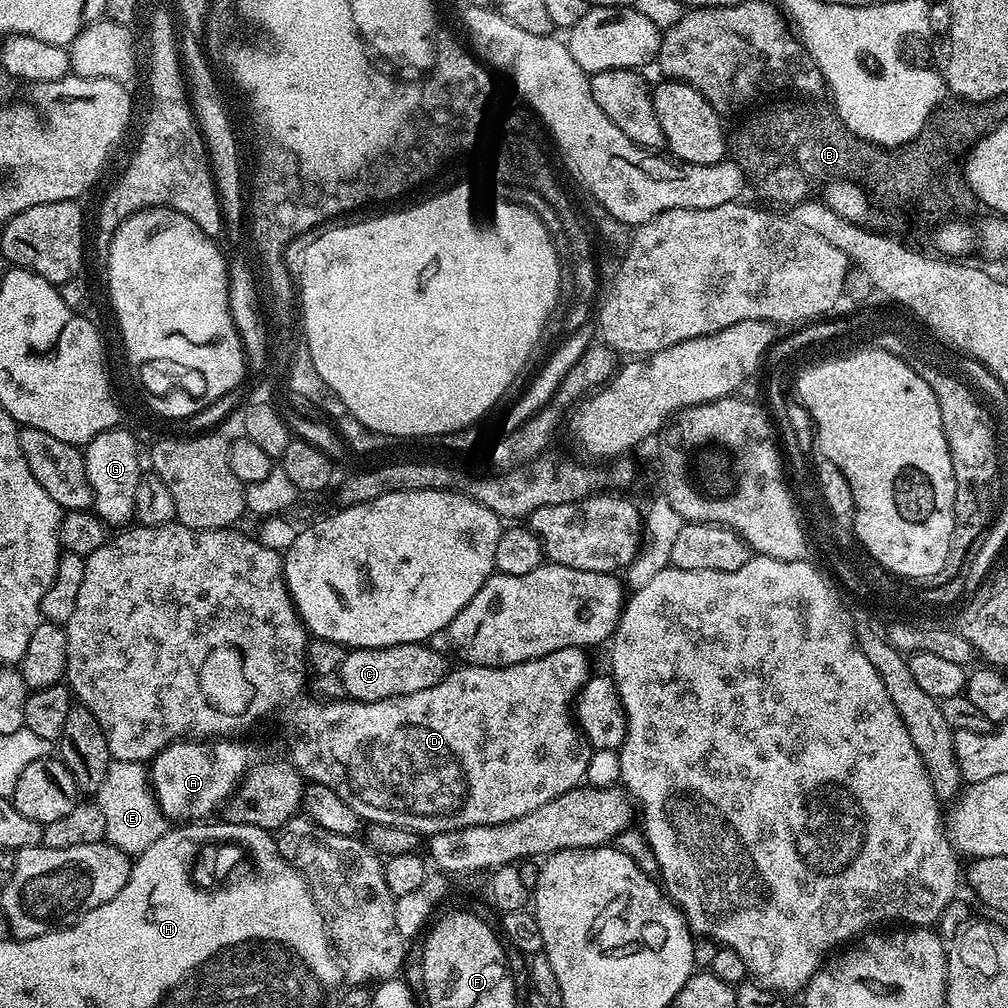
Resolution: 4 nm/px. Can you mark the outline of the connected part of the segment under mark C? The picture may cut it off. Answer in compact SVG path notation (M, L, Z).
M395 644L392 647L349 649L343 658L338 673L349 699L358 701L380 701L392 696L405 696L429 689L446 675L444 660L440 653L429 645Z

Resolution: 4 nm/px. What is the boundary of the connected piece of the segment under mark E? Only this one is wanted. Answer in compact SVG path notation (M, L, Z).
M113 759L102 786L94 794L94 803L106 818L106 840L118 850L139 854L170 830L170 820L160 810L150 783L150 772L143 763Z

